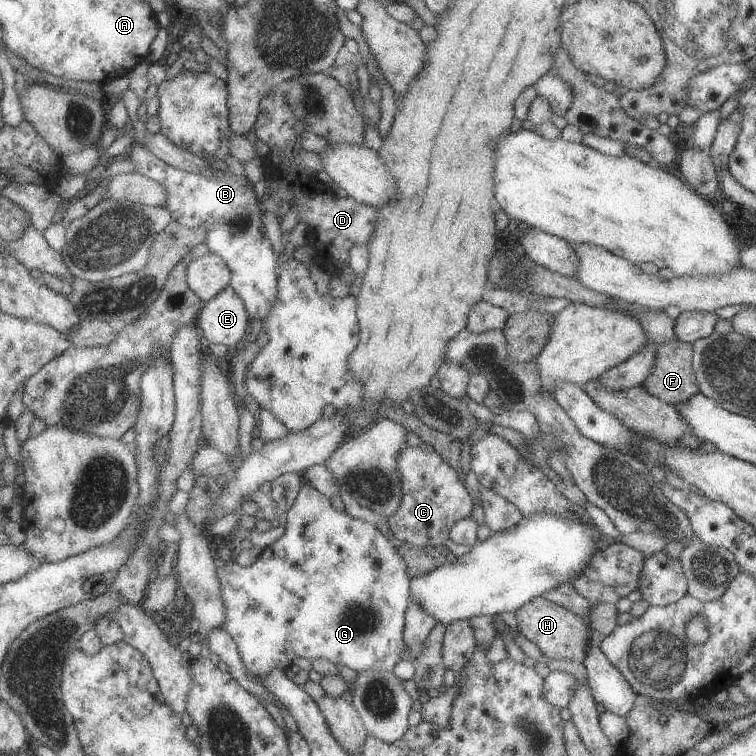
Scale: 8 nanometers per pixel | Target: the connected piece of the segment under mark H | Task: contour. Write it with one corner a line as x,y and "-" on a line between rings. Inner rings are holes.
542,595
532,598
530,602
520,606
515,611
515,616
517,618
517,630
530,642
534,642
542,654
549,659
583,662
586,658
588,642
595,635
589,625
589,620
572,614
570,610
546,600

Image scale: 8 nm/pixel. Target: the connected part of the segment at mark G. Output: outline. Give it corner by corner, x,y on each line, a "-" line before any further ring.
308,481
304,483
300,496
288,516
287,527
288,532
284,534
284,538
263,551
259,560
253,565
241,566
232,559
220,563
219,567
220,580
222,580
222,586
224,586
224,600
226,600
226,606
228,606
228,620
226,620
226,626
223,627
236,638
242,658
246,662
246,668
250,670
250,676
265,684
266,678
272,674
272,670
280,668
280,670
286,671
292,666
292,662
300,656
309,658
311,661
325,658
331,660
334,664
344,664
354,672
366,672
366,670
374,670
374,668
393,672
394,666
402,659
402,652
406,649
403,637
405,612
411,601
411,578
408,578
407,564
400,556
400,552
388,542
388,538
375,525
362,522
362,520
346,514
346,511
338,512
334,508
332,499

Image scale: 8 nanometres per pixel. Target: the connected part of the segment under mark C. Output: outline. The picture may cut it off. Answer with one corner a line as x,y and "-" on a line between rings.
426,442
417,447
404,446
402,453
398,454
397,465
402,500
398,512
387,518
391,533
410,546
444,546
450,538
452,525
471,516
475,500
458,478
458,472

